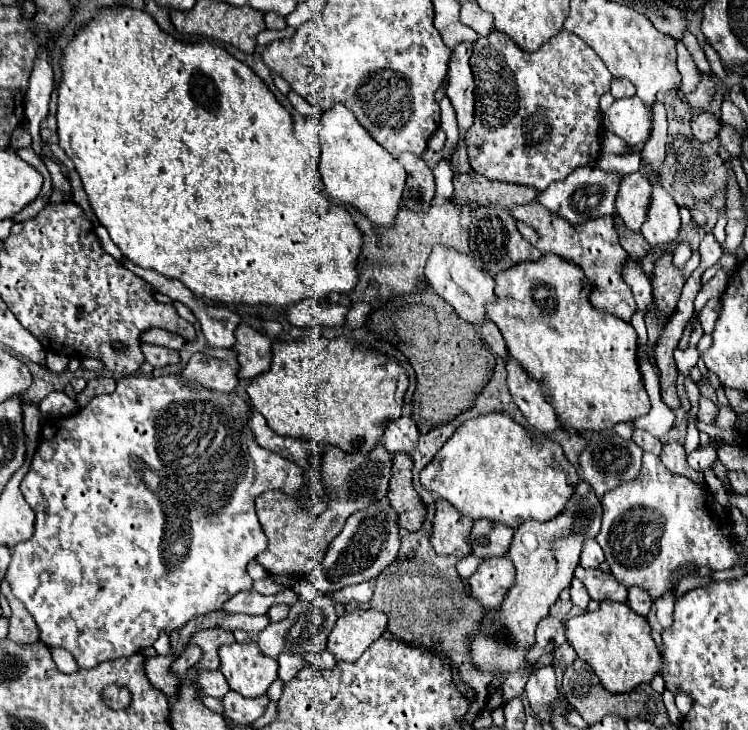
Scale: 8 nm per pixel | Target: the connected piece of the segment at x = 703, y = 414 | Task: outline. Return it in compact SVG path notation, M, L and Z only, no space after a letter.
M701 399L701 407L699 407L699 421L703 423L709 423L709 425L715 425L715 419L717 419L717 413L719 413L719 405L711 399Z

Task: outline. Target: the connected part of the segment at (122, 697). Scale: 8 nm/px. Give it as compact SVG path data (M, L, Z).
M107 685L107 687L105 687L105 693L103 693L103 701L105 701L105 705L109 705L111 709L119 711L119 709L129 707L129 703L131 703L131 693L129 693L129 689L125 689L123 685Z

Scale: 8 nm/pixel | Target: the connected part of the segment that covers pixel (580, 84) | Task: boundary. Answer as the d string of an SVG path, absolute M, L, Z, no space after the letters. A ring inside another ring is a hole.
M493 29L487 37L479 37L473 43L473 55L471 55L471 71L475 75L475 123L473 127L465 133L465 145L467 145L467 153L469 153L469 163L473 167L473 171L485 175L487 179L497 179L497 181L505 181L505 183L517 183L517 185L531 185L539 191L545 191L551 183L555 181L563 181L573 169L583 167L593 163L599 157L601 151L601 129L603 129L603 121L601 121L601 113L599 113L599 97L609 91L611 85L611 73L607 71L607 67L603 65L603 61L599 59L599 55L585 45L577 35L569 33L569 31L559 31L557 35L553 35L547 43L543 43L537 51L529 53L523 51L515 45L513 39L509 39L509 35Z

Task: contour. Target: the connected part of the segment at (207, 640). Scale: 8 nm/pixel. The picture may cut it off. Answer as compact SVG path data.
M203 629L191 637L191 643L197 643L203 649L203 659L195 665L197 669L219 669L219 655L217 649L221 645L233 643L235 637L231 631L225 629Z

